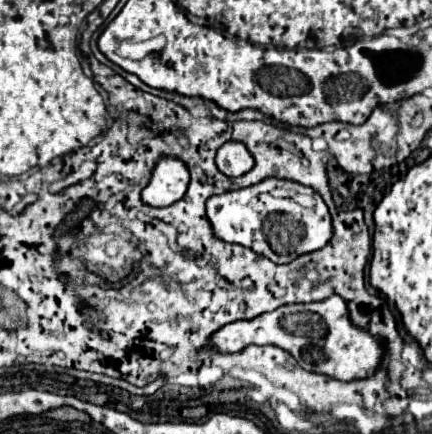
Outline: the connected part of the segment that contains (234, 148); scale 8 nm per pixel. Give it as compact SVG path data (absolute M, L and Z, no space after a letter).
M227 141L217 151L217 167L227 177L241 177L247 171L251 171L253 165L255 165L255 159L243 143Z

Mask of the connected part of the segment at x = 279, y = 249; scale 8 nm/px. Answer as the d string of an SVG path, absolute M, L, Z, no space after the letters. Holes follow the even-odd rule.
M277 177L211 197L207 201L207 217L213 223L217 237L249 247L255 253L269 257L273 263L291 263L299 255L323 249L333 235L331 215L323 197L313 187ZM267 217L269 221L275 221L269 223L269 239L263 233L263 223ZM279 221L285 223L281 225Z

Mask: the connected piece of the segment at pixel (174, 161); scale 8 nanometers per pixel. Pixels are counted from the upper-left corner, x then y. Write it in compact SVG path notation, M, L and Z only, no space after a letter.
M159 157L153 167L151 181L143 189L141 197L147 205L153 207L169 207L179 201L189 185L189 169L179 157Z

